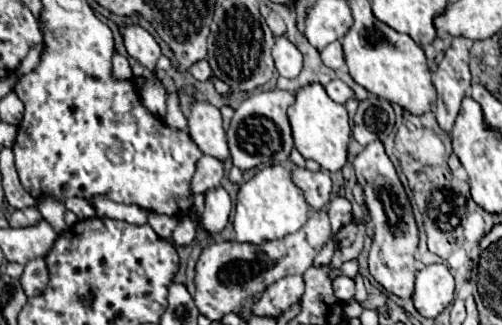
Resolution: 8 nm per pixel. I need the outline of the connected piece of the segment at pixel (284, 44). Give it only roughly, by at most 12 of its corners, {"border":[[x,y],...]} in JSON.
{"border":[[286,37],[272,55],[280,77],[298,77],[302,53]]}

